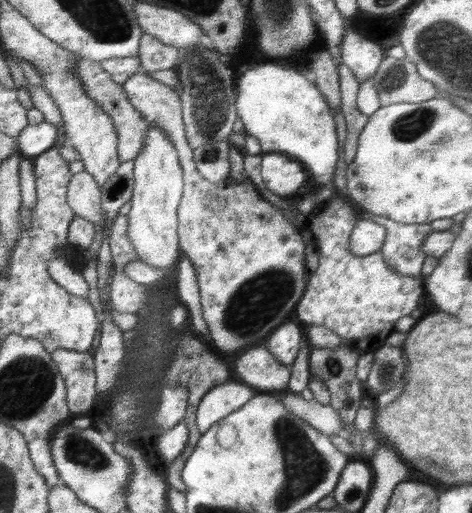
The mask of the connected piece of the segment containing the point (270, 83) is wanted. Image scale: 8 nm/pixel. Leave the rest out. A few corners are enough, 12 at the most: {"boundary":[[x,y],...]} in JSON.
{"boundary":[[272,63],[236,81],[236,113],[261,155],[330,185],[340,159],[310,74]]}

